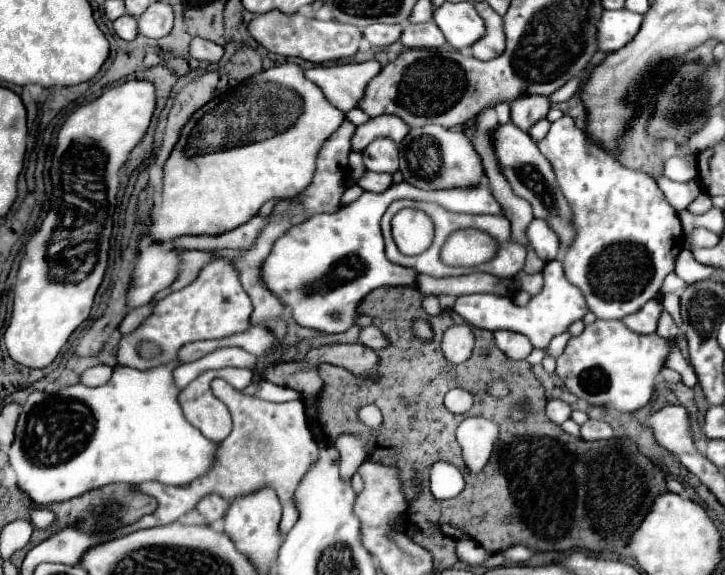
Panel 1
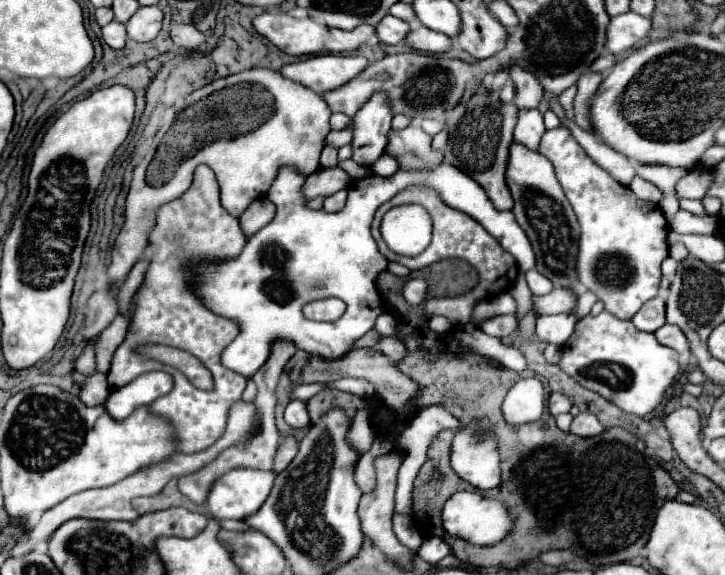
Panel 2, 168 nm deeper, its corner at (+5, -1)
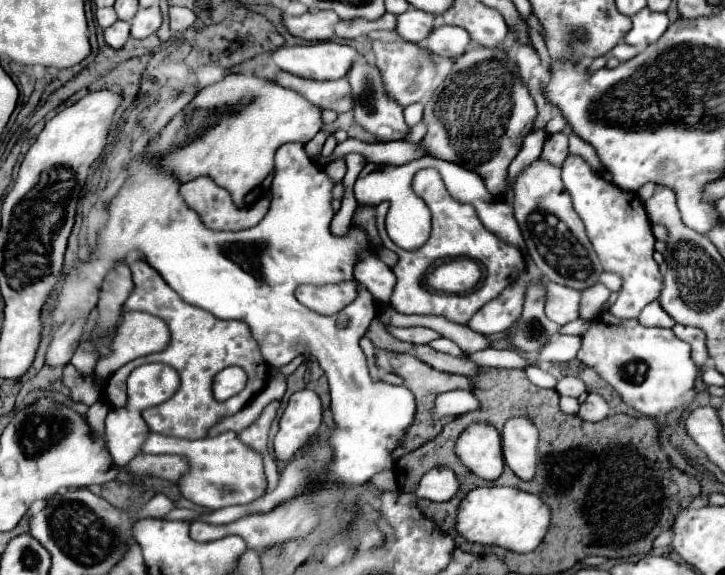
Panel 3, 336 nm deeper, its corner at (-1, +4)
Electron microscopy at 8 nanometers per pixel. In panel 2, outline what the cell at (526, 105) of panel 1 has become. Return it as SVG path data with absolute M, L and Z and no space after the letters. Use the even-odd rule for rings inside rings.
M510 67L510 79L516 87L514 105L518 107L518 111L538 109L540 101L544 99L544 89L540 87L540 83L536 83L536 77L520 67Z

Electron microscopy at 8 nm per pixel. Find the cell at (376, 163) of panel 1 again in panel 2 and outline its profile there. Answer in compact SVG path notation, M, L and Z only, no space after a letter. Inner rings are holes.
M376 93L358 115L354 115L354 139L352 139L352 159L362 167L372 167L384 153L388 145L392 111L386 103L384 93Z

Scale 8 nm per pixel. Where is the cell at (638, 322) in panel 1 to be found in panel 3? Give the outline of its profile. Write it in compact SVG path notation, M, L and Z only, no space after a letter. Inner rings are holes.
M654 300L654 302L650 302L644 310L642 310L642 314L640 314L640 318L638 318L640 322L642 322L642 326L660 326L660 328L672 328L676 322L662 310L662 306Z

